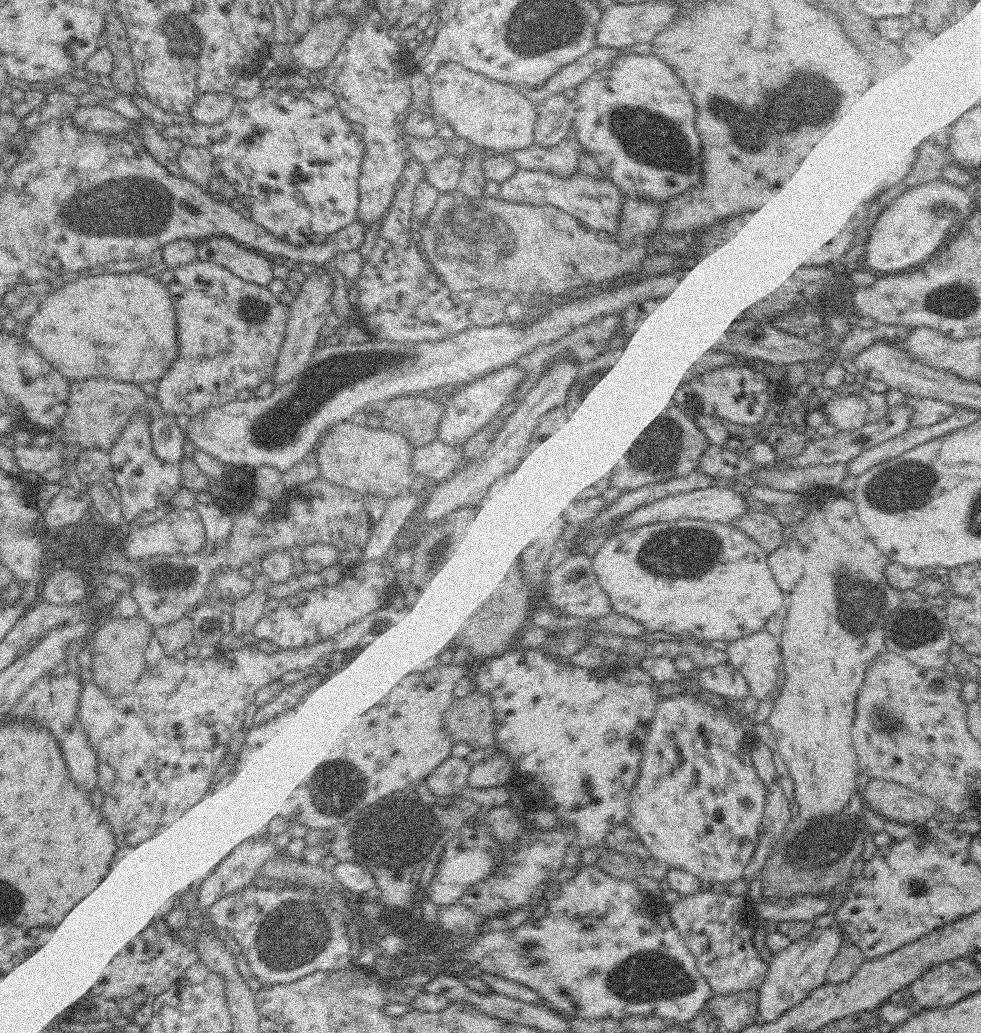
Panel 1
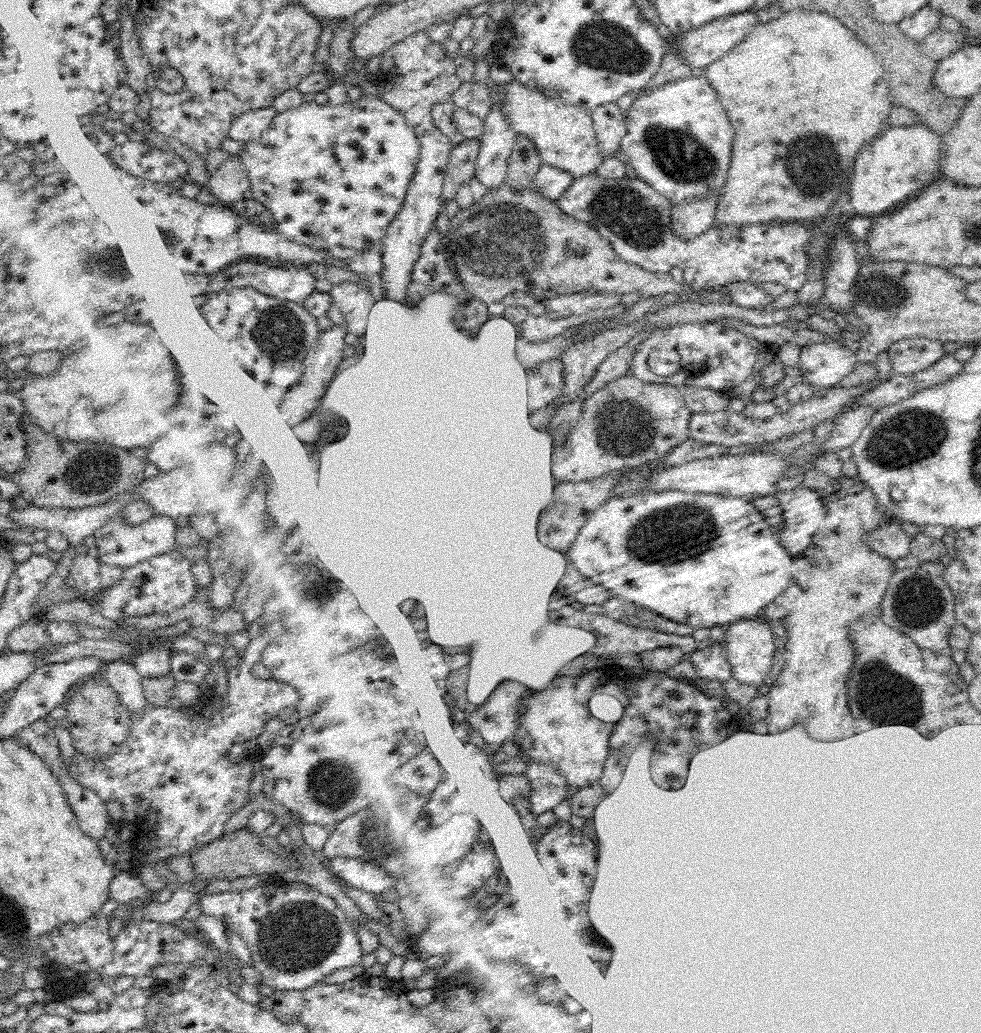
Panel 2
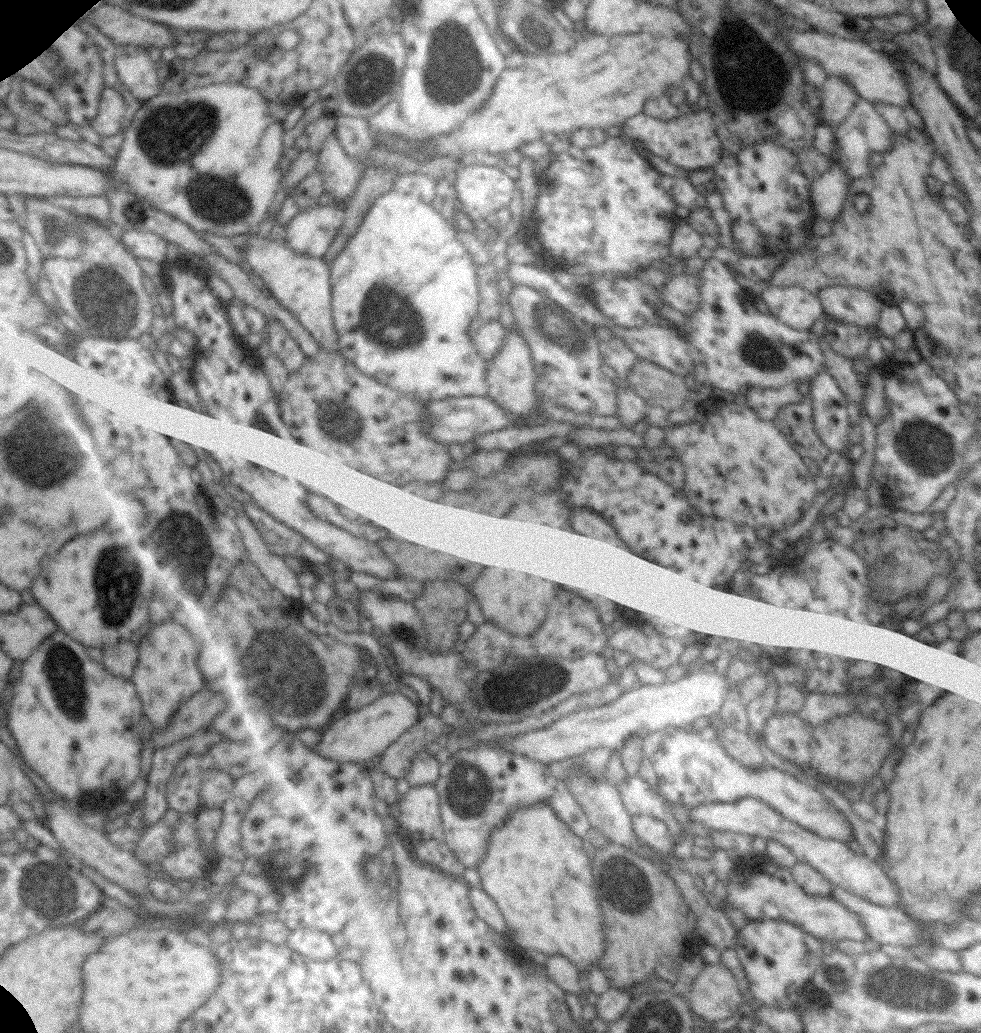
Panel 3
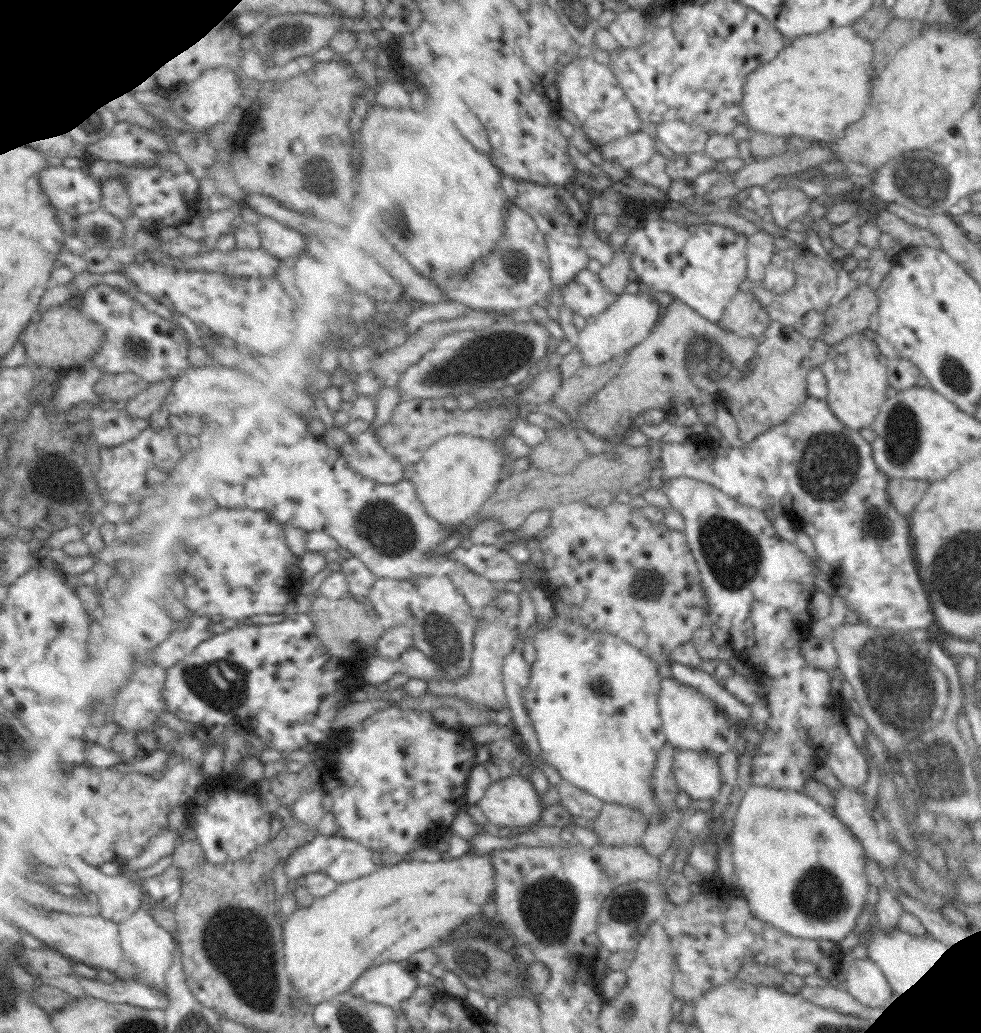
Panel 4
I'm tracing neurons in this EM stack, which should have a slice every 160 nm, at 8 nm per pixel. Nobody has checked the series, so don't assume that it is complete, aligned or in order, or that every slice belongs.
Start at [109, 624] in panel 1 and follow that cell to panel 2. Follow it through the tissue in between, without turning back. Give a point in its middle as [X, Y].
[101, 725]

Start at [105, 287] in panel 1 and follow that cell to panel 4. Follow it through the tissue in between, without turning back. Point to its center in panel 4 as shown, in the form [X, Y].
[437, 196]

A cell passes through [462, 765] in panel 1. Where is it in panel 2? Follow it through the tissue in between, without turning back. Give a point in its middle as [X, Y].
[422, 773]

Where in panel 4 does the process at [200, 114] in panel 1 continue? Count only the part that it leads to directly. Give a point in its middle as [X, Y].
[683, 139]

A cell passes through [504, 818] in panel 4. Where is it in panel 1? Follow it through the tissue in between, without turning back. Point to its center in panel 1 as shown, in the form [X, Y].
[758, 659]

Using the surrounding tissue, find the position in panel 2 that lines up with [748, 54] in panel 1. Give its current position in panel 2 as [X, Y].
[777, 69]

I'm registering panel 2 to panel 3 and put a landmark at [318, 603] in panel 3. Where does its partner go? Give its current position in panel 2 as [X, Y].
[531, 314]

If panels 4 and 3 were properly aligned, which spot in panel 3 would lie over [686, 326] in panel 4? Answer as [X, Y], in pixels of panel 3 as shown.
[314, 717]

